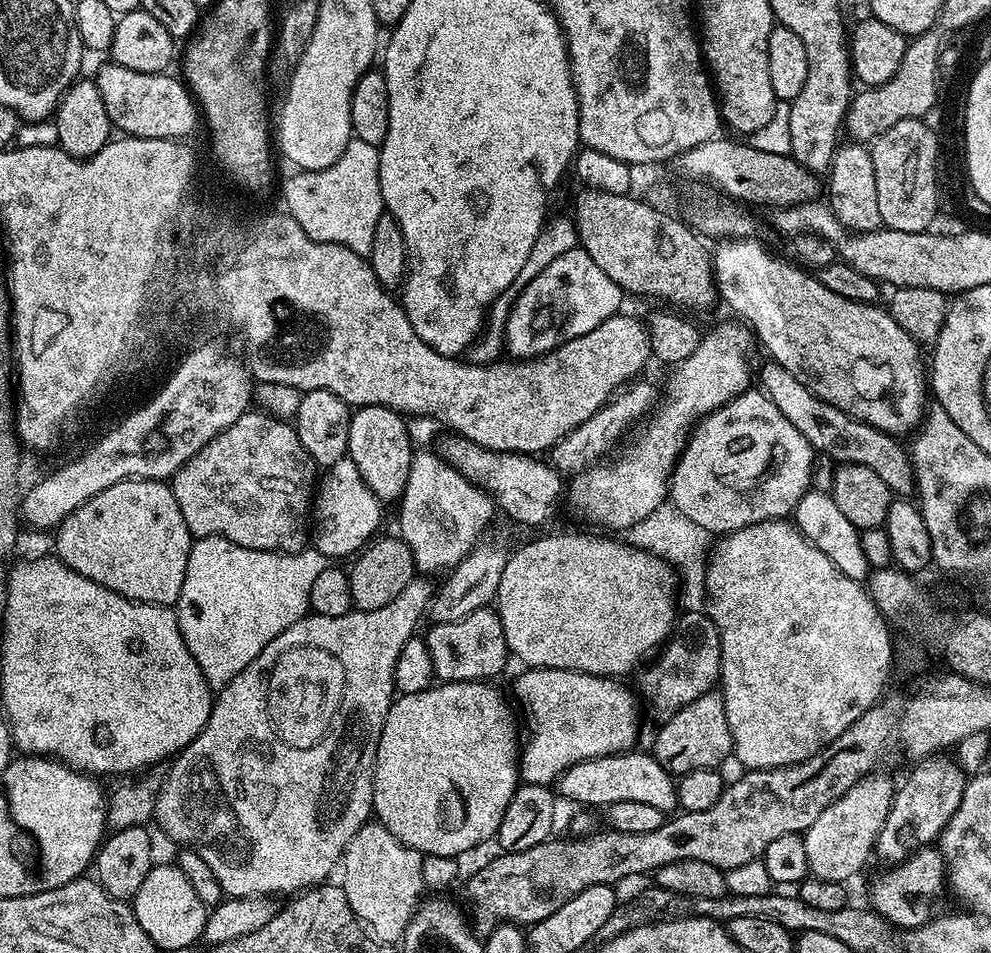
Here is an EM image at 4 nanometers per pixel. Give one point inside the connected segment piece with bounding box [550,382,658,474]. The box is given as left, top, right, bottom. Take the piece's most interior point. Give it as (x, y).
(586, 445)

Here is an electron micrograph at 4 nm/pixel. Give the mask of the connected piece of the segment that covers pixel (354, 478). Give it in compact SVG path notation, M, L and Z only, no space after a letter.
M347 459L334 462L334 466L323 473L318 484L318 491L314 496L314 547L323 556L329 558L355 557L377 535L376 527L380 524L380 507L382 507L382 501L370 490L370 486L366 486L366 482L362 482L356 464Z

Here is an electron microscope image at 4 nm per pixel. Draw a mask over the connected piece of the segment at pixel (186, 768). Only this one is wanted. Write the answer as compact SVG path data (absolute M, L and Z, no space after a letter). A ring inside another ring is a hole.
M417 578L410 582L410 586L406 586L406 590L402 590L402 594L398 594L398 598L394 598L394 602L386 602L386 606L382 606L378 610L370 610L362 612L353 610L342 614L341 616L317 616L309 614L303 620L294 622L294 626L290 626L282 634L278 634L278 638L274 638L274 642L270 642L270 646L266 646L266 650L262 650L262 654L258 654L258 658L254 658L254 662L250 662L250 666L246 666L246 670L242 670L242 674L234 677L229 684L219 689L218 695L215 697L212 713L206 722L204 729L198 733L185 748L171 761L172 769L160 781L160 792L156 795L156 803L154 805L155 823L160 823L160 828L172 840L184 844L185 849L197 852L202 858L202 862L206 862L206 866L210 866L210 870L214 874L214 878L220 884L220 891L228 898L251 898L254 896L263 896L265 898L287 897L289 894L299 894L307 889L315 888L316 885L325 883L329 879L328 876L332 871L337 871L338 865L341 863L346 846L350 842L350 838L354 838L354 834L358 834L358 830L363 824L369 823L370 817L373 815L372 810L372 772L376 769L376 747L378 746L378 738L382 734L382 726L386 722L386 714L390 710L396 692L396 683L394 682L394 666L398 662L398 654L402 654L402 646L406 646L406 642L417 631L416 627L420 624L420 619L426 616L432 603L434 595L434 584L431 579Z

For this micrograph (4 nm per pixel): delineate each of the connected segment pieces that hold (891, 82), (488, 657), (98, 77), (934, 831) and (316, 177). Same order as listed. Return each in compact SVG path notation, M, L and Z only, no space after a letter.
M936 30L920 33L908 40L908 48L904 51L902 66L885 84L865 87L864 92L857 91L853 95L847 112L844 114L844 125L851 139L856 142L871 142L881 136L890 126L903 120L919 120L927 117L927 112L937 107L937 96L940 84L937 73L942 41Z
M491 607L474 610L474 614L466 614L466 618L458 618L445 624L433 623L432 629L426 633L430 662L435 679L440 682L453 680L491 681L510 661L506 634L502 630L500 615Z
M105 62L94 73L94 79L102 94L102 102L106 102L106 114L113 129L119 130L125 136L163 140L188 138L184 136L190 135L196 127L201 127L202 117L187 84L183 79L176 77L175 80L172 74L142 74L126 70L126 66Z
M951 755L925 756L913 768L916 769L905 778L904 785L901 788L899 785L893 791L890 814L886 814L886 822L882 822L882 830L876 839L875 855L889 860L887 863L892 866L899 864L901 860L907 860L913 852L918 852L921 848L927 848L933 842L939 841L945 826L948 825L948 819L954 814L954 810L958 810L964 797L966 773Z
M353 137L333 166L317 172L300 170L295 173L297 176L290 177L284 184L283 207L310 238L327 244L341 244L359 256L367 257L378 218L386 212L378 178L379 165L379 147Z

